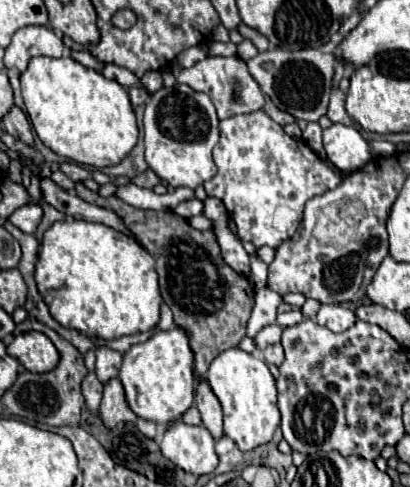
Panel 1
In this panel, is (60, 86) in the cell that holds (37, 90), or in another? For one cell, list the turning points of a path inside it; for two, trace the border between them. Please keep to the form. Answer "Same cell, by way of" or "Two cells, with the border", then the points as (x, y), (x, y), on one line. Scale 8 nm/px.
Same cell, by way of (48, 87)

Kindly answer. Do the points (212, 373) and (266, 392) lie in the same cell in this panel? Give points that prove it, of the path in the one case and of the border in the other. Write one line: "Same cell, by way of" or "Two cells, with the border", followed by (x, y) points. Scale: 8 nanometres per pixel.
Same cell, by way of (230, 376), (260, 382)

